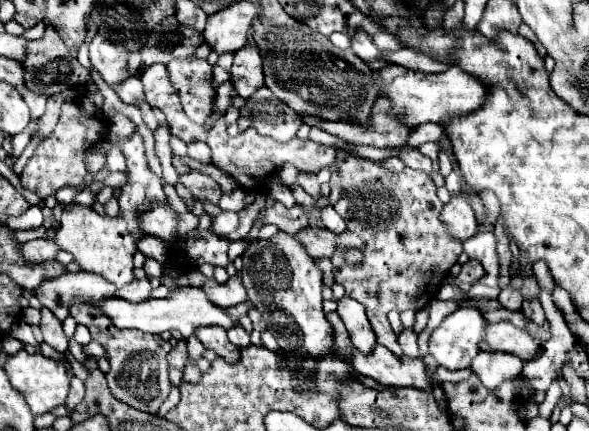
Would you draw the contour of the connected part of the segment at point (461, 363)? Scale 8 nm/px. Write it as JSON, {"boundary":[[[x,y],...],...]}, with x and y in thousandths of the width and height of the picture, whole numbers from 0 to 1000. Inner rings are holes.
{"boundary":[[[776,712],[728,782],[728,819],[759,856],[789,856],[813,819],[827,745],[810,712]]]}

